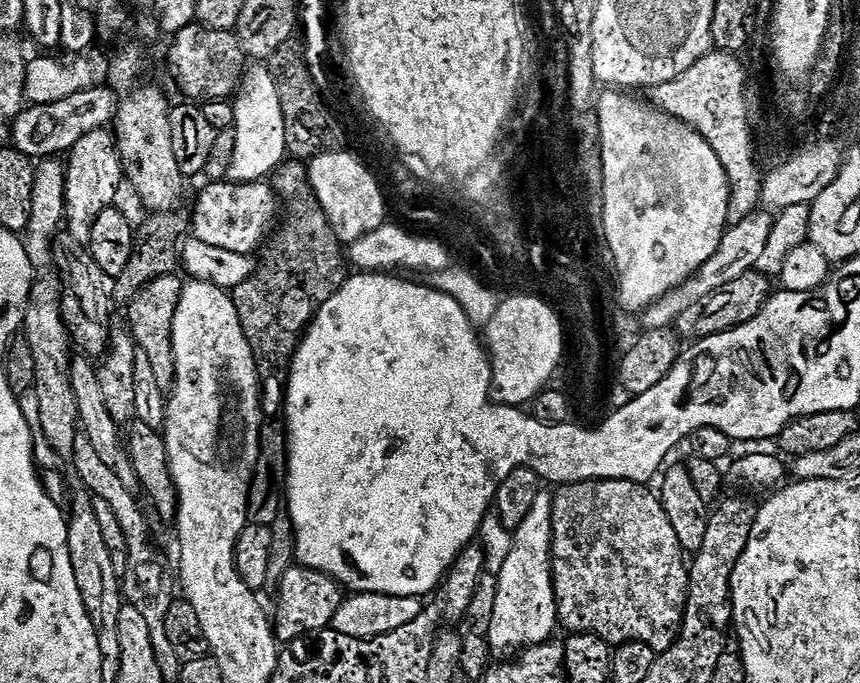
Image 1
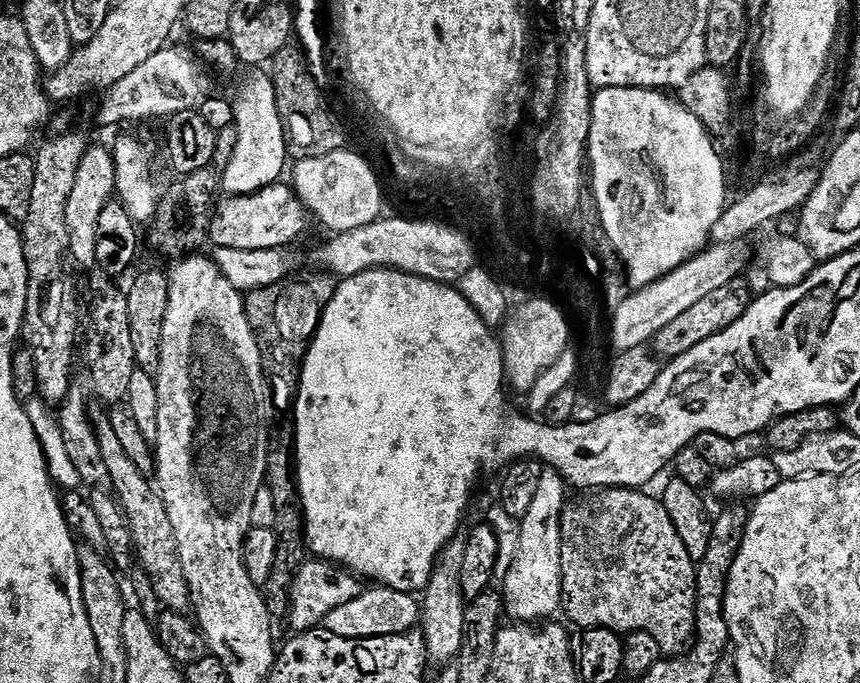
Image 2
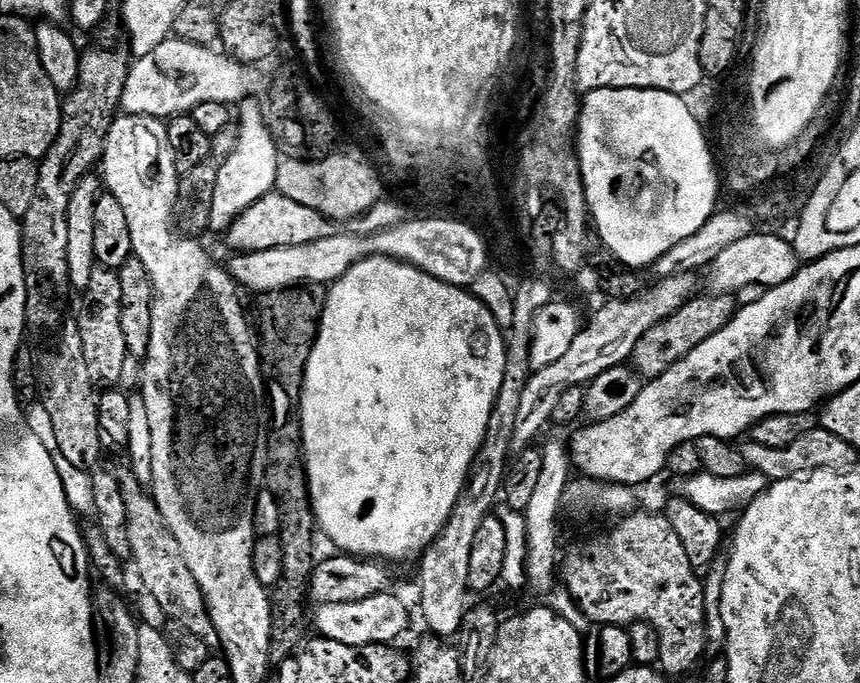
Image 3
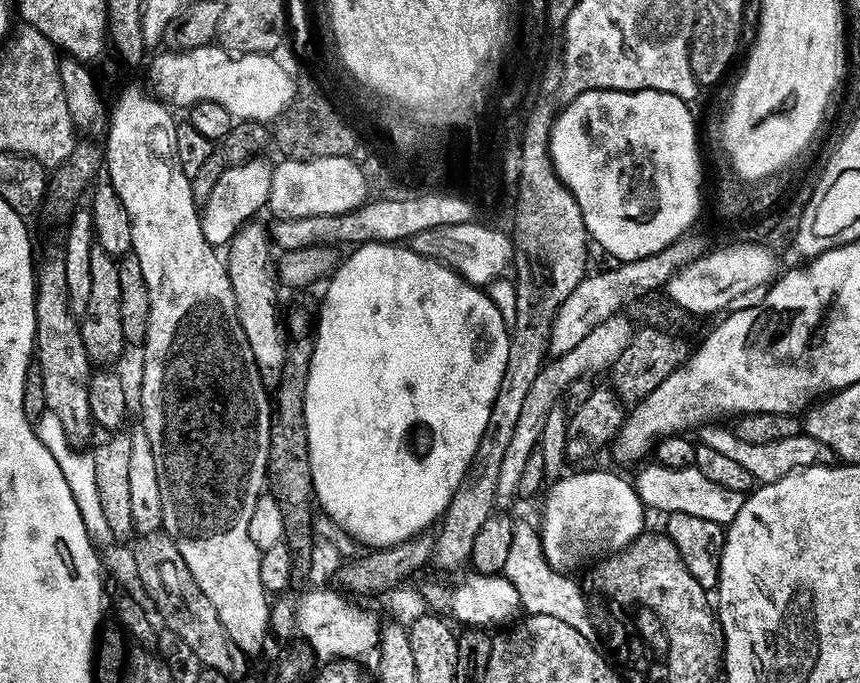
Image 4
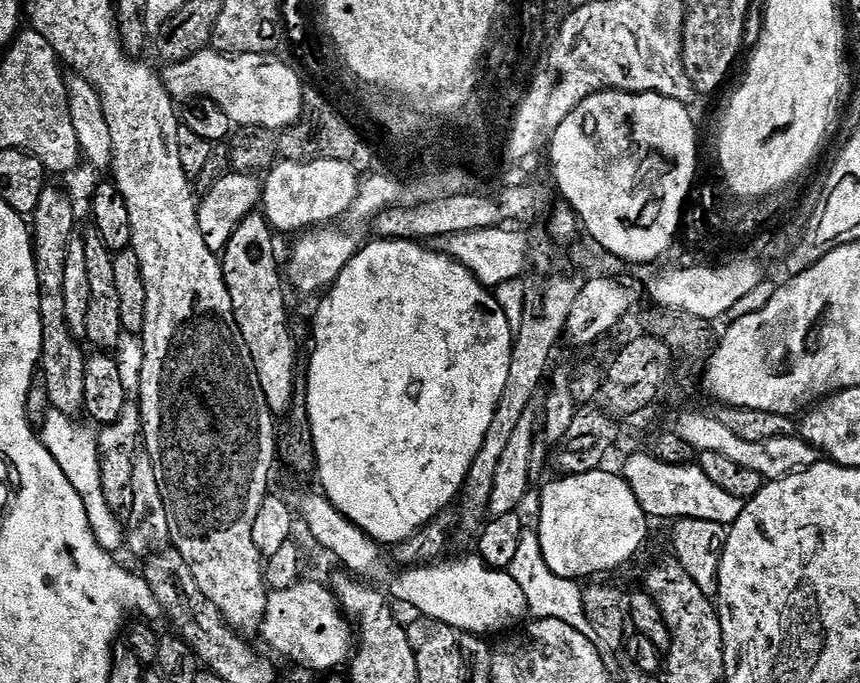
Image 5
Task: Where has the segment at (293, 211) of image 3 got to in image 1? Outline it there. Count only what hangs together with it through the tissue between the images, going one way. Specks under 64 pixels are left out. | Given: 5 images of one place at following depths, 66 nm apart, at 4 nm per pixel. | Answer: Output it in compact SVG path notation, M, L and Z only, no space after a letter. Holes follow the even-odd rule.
M208 182L203 186L205 188L201 190L196 205L193 206L192 212L190 211L191 235L206 242L206 246L234 250L234 254L252 256L259 253L270 233L277 227L278 197L271 183Z

